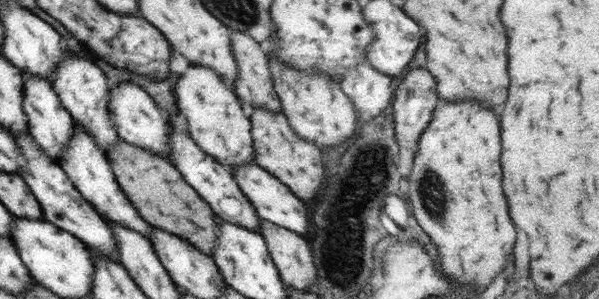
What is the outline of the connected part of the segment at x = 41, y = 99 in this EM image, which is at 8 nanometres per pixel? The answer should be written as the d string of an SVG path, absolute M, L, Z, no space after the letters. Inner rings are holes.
M25 75L22 88L23 109L29 121L28 132L35 138L46 156L52 157L54 162L59 163L76 126L73 116L62 106L49 80L39 76Z

